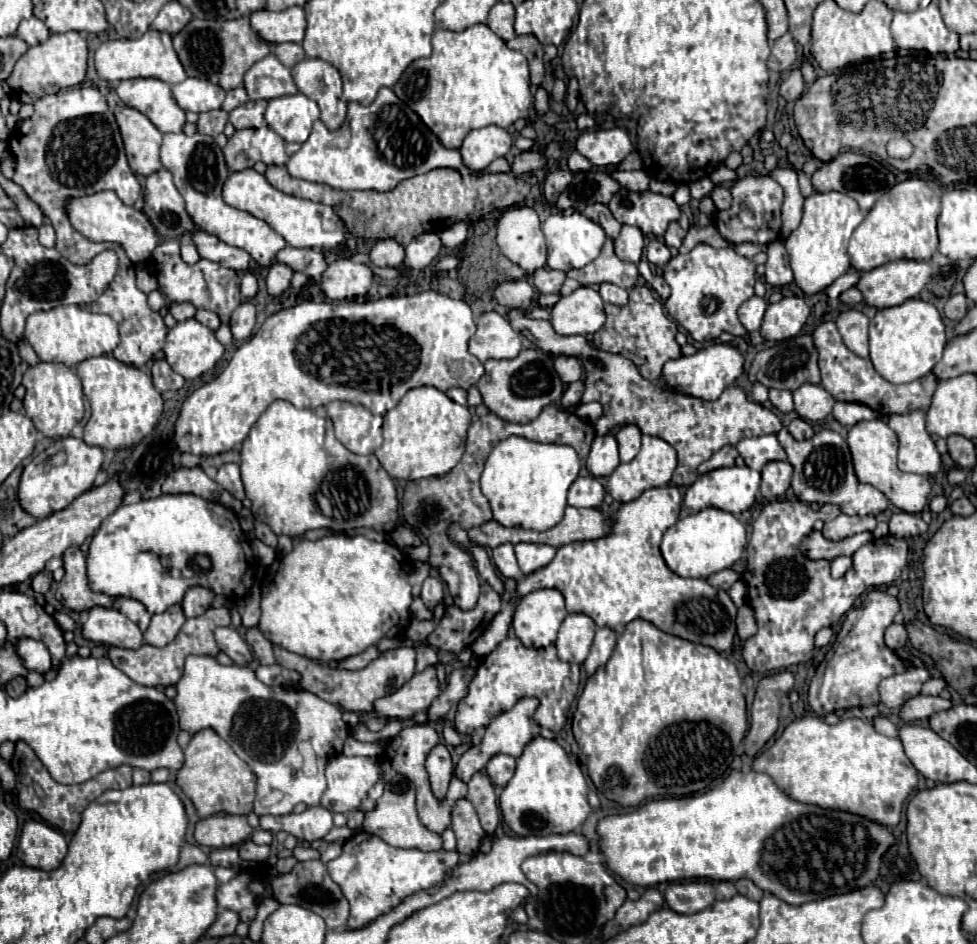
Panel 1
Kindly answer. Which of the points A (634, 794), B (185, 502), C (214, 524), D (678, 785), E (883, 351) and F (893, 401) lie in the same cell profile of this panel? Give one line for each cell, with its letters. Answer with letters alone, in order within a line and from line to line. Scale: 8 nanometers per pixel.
A D
B C
E
F

